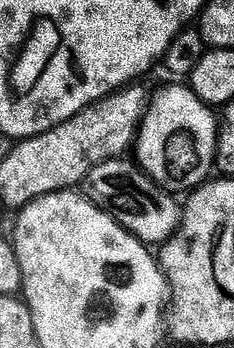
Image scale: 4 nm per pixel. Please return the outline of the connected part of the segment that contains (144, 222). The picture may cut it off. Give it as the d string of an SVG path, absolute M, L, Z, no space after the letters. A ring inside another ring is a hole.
M120 158L101 162L89 170L81 188L88 200L92 200L102 212L109 213L130 236L136 236L142 244L162 246L179 228L180 201L175 201L171 197L174 195L147 175L134 159Z

